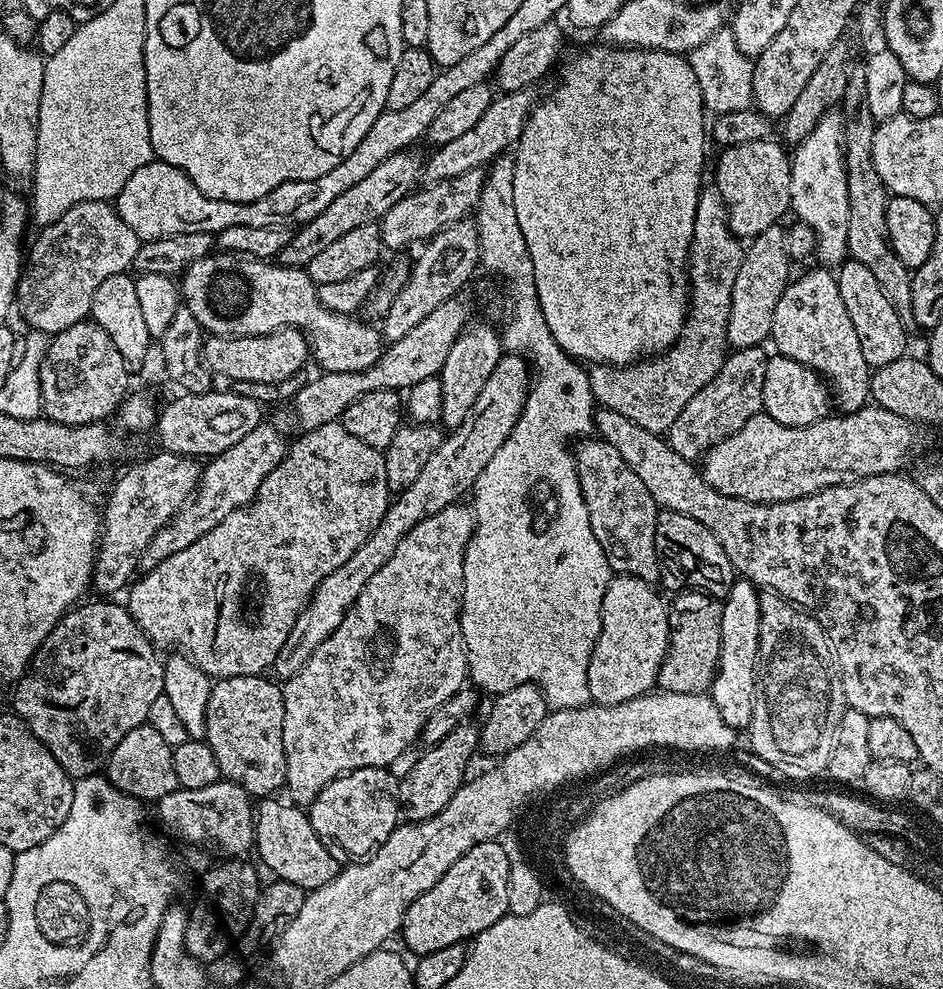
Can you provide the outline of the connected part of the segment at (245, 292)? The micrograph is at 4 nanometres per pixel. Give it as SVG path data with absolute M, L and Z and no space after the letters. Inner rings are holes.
M216 250L191 264L179 277L178 287L183 307L188 307L189 314L193 316L191 319L208 336L265 336L280 328L298 328L308 341L311 359L317 360L321 364L319 367L326 372L366 370L378 362L386 347L379 327L371 328L351 315L326 310L318 300L317 285L312 283L303 268L286 268L279 262L265 262L254 256L237 256L234 252Z

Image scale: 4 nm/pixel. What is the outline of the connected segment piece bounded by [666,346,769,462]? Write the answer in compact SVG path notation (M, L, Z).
M763 347L737 348L729 351L724 358L724 364L718 370L718 374L690 402L678 418L668 427L666 439L670 447L678 454L682 454L684 460L699 461L707 453L708 449L722 442L730 434L742 430L754 414L761 412L764 406L762 386L766 382L766 362L769 358Z

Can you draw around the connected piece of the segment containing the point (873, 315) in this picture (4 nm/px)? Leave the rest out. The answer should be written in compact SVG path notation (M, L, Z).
M849 258L840 265L835 278L842 294L842 302L846 302L846 314L850 314L850 322L854 322L854 331L862 346L862 358L866 358L869 369L881 368L905 356L909 351L905 321L894 310L890 298L882 294L874 274L870 274L870 270L862 266L862 262Z

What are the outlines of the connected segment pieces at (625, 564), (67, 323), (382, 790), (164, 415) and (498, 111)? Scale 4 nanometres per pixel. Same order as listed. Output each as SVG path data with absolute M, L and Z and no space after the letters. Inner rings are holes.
M584 438L574 448L576 473L590 514L590 530L598 538L598 546L606 554L613 573L633 576L655 585L660 579L660 553L656 551L656 513L658 511L650 490L626 466L622 454L599 438Z
M87 200L81 204L70 206L62 218L52 224L45 224L39 229L40 237L33 242L26 256L26 263L20 273L20 281L16 283L15 307L20 308L20 316L33 332L55 334L74 326L80 320L89 319L94 290L106 278L119 272L128 272L134 262L134 254L138 254L141 240L134 230L122 222L115 207L106 200Z
M359 768L348 772L345 776L334 778L325 788L307 805L308 821L310 826L320 835L320 839L329 845L349 852L352 858L368 858L378 851L390 838L390 834L398 827L398 801L396 799L397 777L391 776L388 768Z
M213 390L193 396L180 394L177 397L177 400L170 401L165 408L159 409L154 425L154 433L160 439L159 447L165 452L193 458L220 456L230 450L234 442L242 442L242 438L246 438L246 434L250 434L250 430L254 430L262 422L260 401L240 396L235 390Z
M535 87L523 88L493 98L486 114L482 114L482 119L468 133L461 134L454 142L439 145L435 149L436 153L429 160L427 157L422 168L423 179L429 184L436 184L446 178L458 178L458 174L466 174L466 170L484 168L491 165L498 157L505 155L520 142L522 130L538 100L536 91Z

